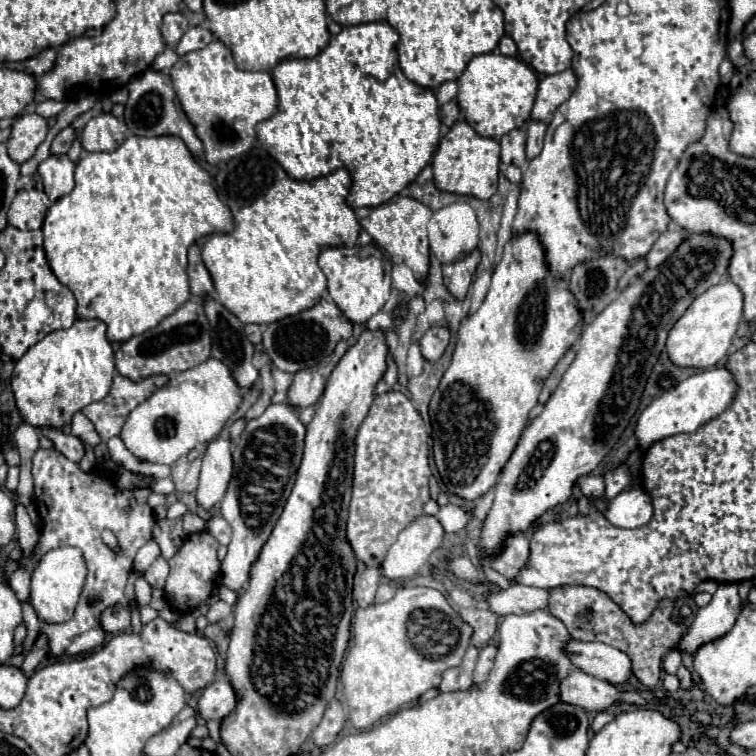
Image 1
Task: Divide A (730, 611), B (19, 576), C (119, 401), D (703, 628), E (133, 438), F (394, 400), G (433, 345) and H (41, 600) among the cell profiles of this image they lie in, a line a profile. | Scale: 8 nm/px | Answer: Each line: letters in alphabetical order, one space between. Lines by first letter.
A D
B
C
E
F
G
H

